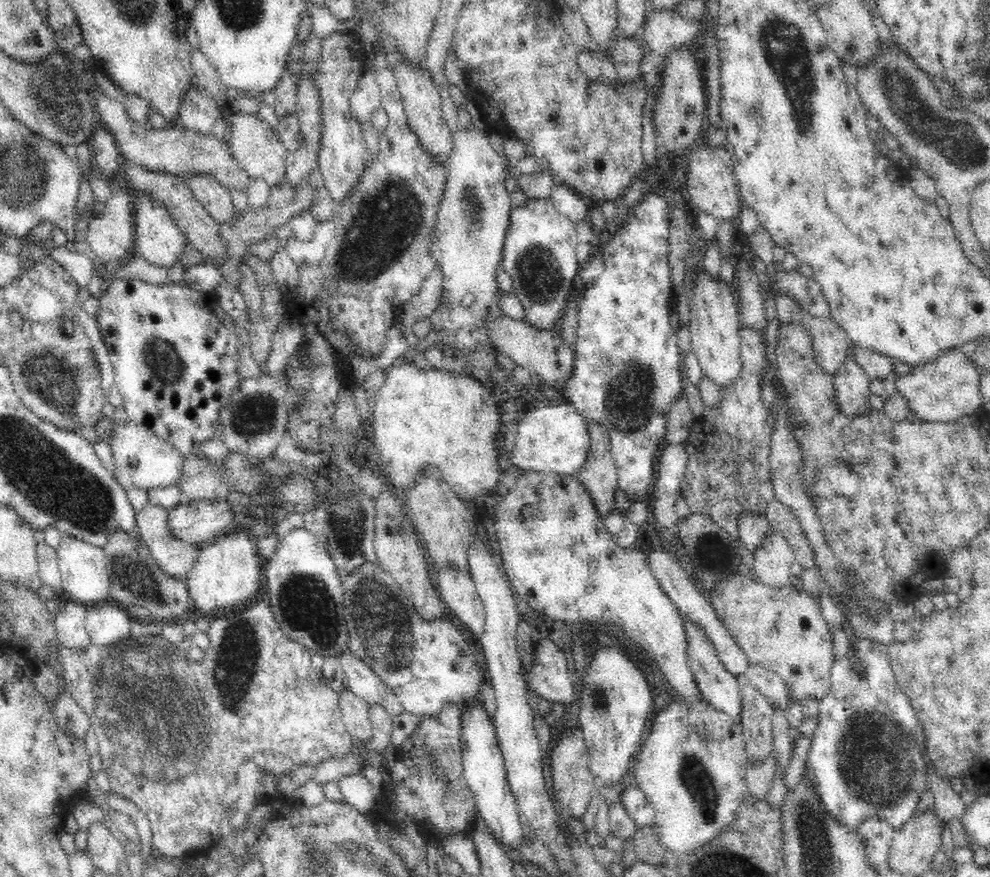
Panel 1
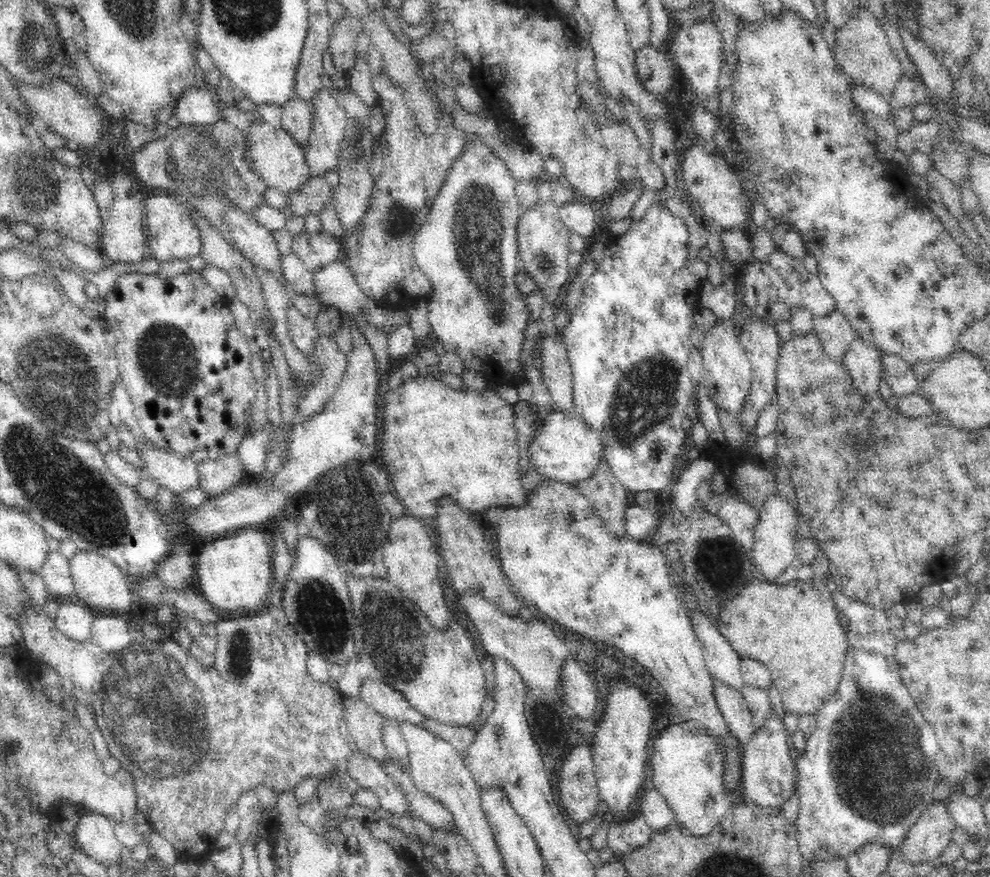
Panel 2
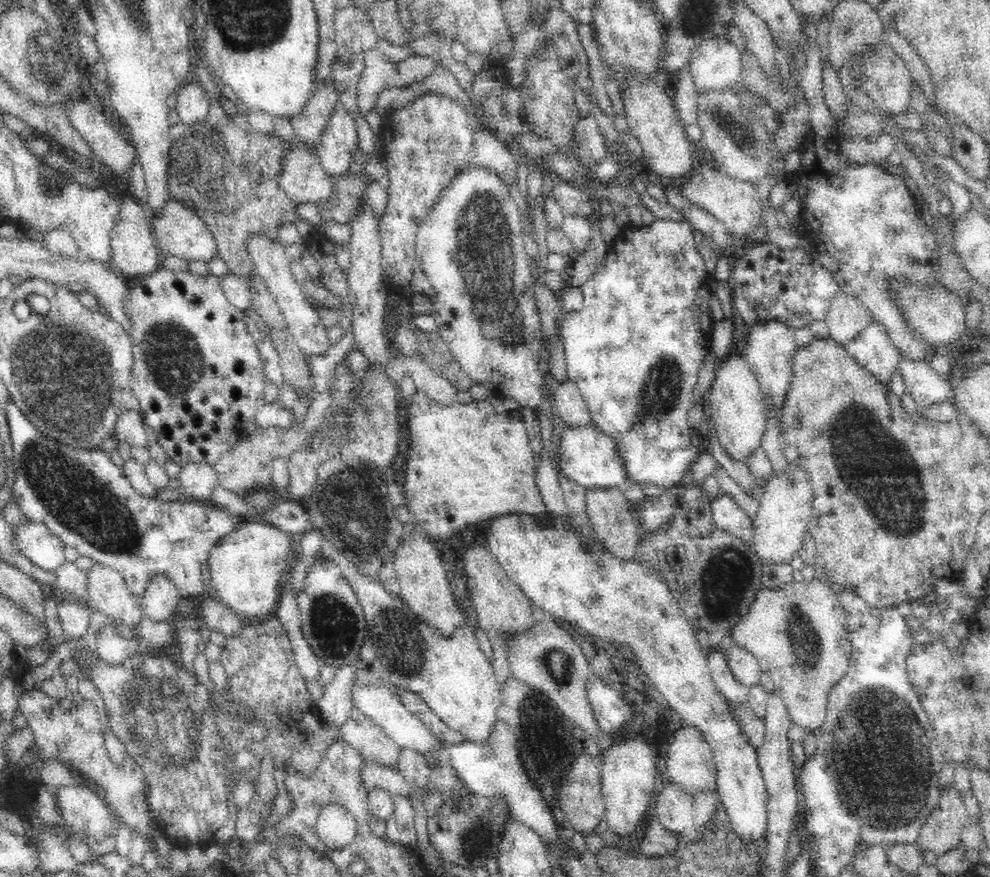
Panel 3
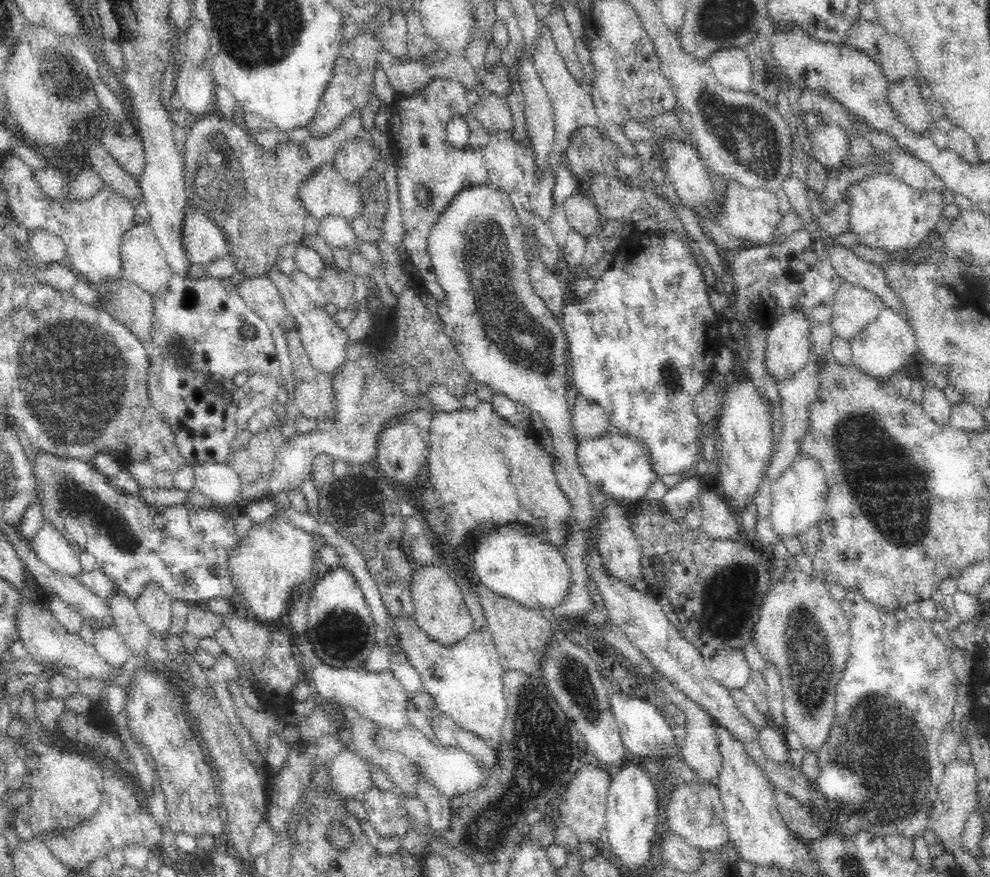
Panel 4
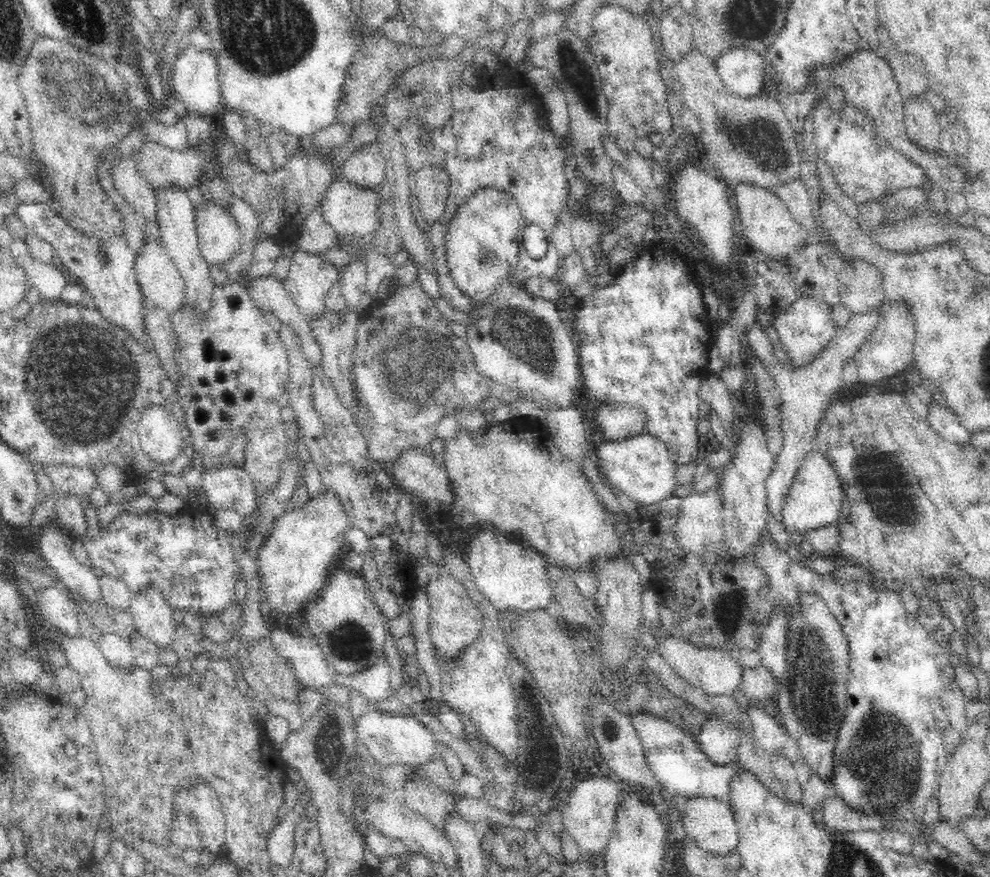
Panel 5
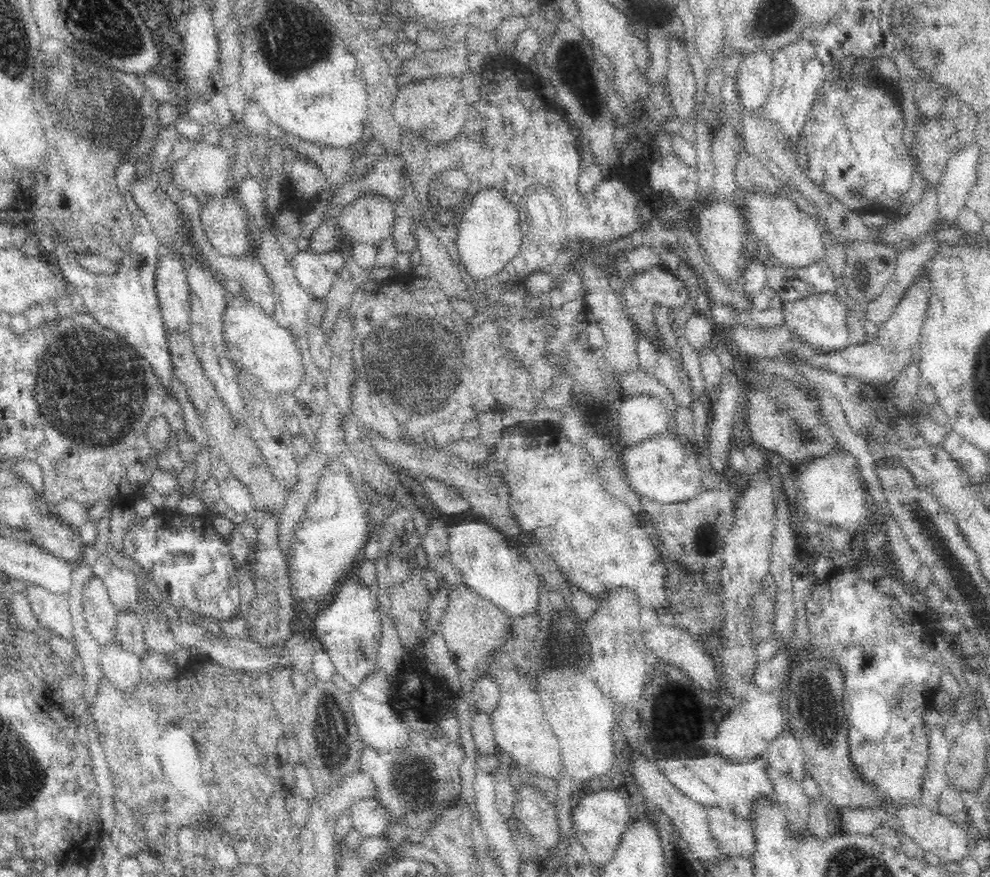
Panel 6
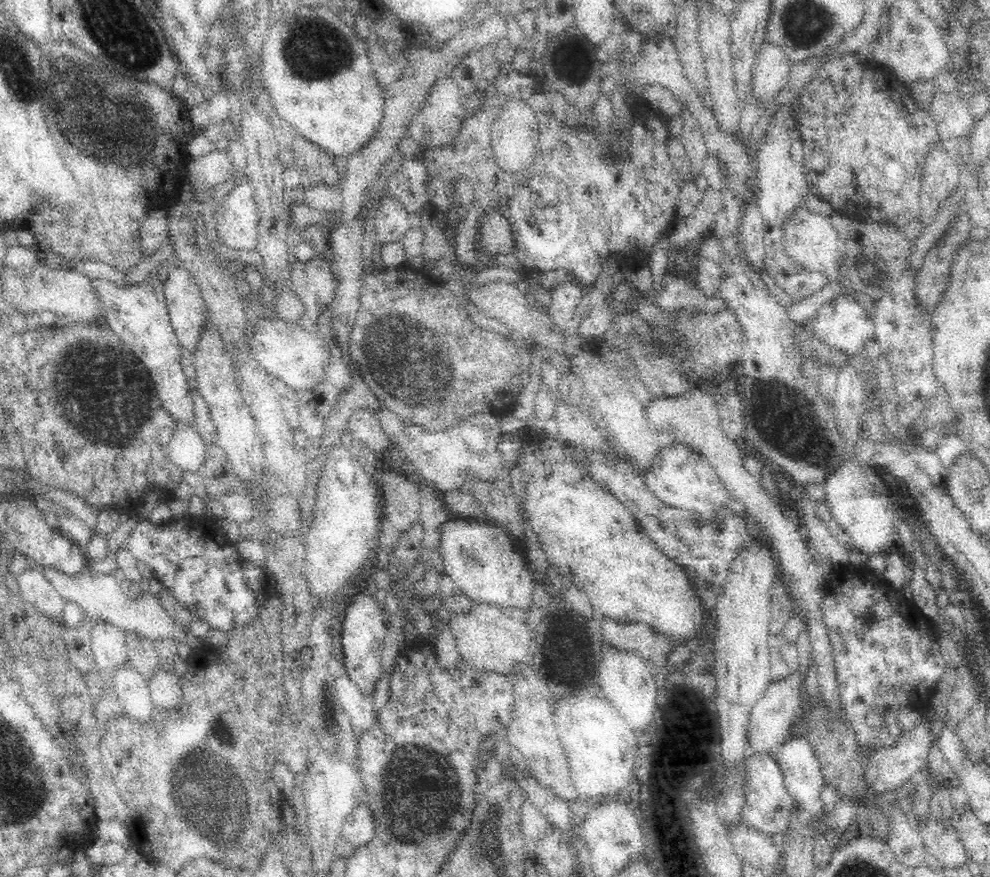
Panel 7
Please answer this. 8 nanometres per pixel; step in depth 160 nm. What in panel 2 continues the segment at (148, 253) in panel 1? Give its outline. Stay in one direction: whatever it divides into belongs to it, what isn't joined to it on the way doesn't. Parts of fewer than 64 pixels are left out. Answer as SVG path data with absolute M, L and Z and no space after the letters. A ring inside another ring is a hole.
M156 193L143 202L146 216L143 221L143 232L147 238L148 256L161 263L166 261L186 260L202 254L202 229L198 227L192 207L183 203L171 194Z

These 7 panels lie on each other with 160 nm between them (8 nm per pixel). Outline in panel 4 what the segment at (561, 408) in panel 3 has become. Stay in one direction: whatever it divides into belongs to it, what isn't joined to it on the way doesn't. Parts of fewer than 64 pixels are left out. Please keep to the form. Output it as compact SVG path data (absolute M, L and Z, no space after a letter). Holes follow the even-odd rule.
M582 395L577 396L577 404L572 410L572 424L581 439L600 438L614 431L614 423L605 408L600 404L587 401Z

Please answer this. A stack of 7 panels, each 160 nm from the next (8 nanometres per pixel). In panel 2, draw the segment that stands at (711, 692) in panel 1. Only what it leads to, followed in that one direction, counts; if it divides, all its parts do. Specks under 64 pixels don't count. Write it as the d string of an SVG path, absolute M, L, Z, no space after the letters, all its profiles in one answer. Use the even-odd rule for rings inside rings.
M714 678L716 687L716 701L718 707L724 715L724 720L730 730L740 739L743 746L752 741L752 737L757 733L754 727L752 711L748 708L745 696L730 688Z

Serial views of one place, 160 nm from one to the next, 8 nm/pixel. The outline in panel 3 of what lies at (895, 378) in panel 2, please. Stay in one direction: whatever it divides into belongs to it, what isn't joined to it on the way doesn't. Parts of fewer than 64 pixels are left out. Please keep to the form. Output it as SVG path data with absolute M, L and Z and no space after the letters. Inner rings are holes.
M904 358L898 364L897 370L904 377L904 383L908 388L906 392L918 403L920 409L943 404L952 397L950 381L944 380L942 376L934 372L930 368L928 359Z

